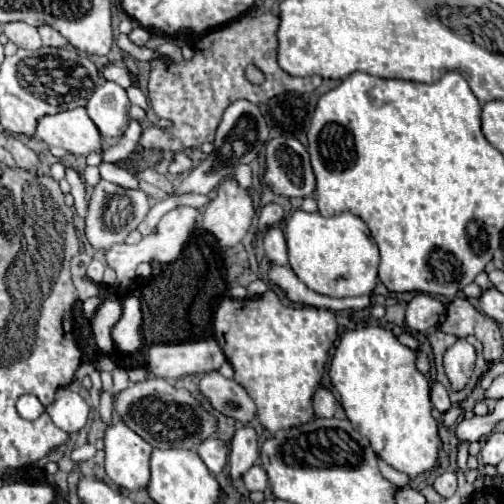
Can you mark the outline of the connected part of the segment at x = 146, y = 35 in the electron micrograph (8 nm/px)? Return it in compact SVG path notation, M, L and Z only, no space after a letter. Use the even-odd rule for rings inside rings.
M136 27L128 37L130 37L130 41L132 41L132 43L136 43L136 45L144 47L144 45L148 43L148 39L150 39L150 31L148 31L148 29L144 29L144 27Z

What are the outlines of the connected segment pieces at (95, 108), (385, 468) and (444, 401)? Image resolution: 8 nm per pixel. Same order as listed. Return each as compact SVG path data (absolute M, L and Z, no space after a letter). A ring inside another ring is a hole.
M106 81L102 87L98 87L86 109L104 137L120 137L128 127L130 99L114 81Z
M378 459L378 467L380 467L380 471L382 471L382 475L388 479L388 481L392 481L394 485L406 485L406 483L410 483L410 479L404 475L404 473L400 473L400 471L394 471L386 461L382 461L382 459Z
M434 383L434 385L431 386L430 399L432 405L434 405L440 413L444 413L444 411L450 407L448 391L446 391L446 387L444 387L442 383Z

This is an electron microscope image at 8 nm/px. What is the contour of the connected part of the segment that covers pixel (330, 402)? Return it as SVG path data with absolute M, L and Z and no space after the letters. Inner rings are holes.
M320 387L312 399L312 405L314 405L314 413L316 417L334 417L336 413L336 407L338 407L338 401L336 397L332 395L330 389L326 387Z

